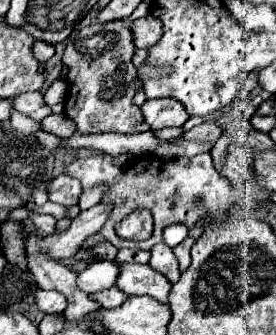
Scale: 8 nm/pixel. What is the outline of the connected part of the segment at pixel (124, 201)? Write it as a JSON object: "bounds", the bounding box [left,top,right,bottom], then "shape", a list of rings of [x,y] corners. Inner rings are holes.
{"bounds":[63,153,247,249],"shape":[[[151,153],[141,155],[127,165],[117,165],[111,161],[109,155],[91,155],[83,159],[73,159],[63,169],[65,175],[77,179],[83,189],[91,189],[95,185],[105,185],[107,191],[101,199],[101,203],[111,205],[111,215],[105,221],[105,225],[99,229],[99,235],[113,243],[117,249],[121,247],[137,247],[137,249],[151,249],[153,245],[163,241],[163,229],[173,223],[183,223],[189,229],[193,229],[199,221],[211,219],[211,227],[225,227],[231,217],[239,217],[245,213],[243,197],[247,195],[245,185],[231,185],[225,177],[217,173],[217,169],[211,163],[211,155],[203,153],[197,157],[179,157],[179,159],[159,159]],[[145,157],[145,159],[143,159]],[[145,207],[155,217],[155,231],[153,237],[147,241],[125,241],[113,233],[113,227],[121,217],[131,213],[133,209]]]}

